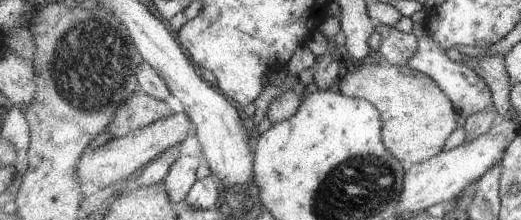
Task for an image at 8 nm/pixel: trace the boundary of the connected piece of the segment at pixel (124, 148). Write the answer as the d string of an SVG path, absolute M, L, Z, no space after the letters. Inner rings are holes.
M187 112L174 113L169 118L130 132L127 136L110 139L104 145L95 147L95 150L87 150L85 158L81 158L76 166L76 177L79 182L83 182L85 178L87 184L111 187L139 172L147 162L155 160L165 149L182 143L187 136L193 135L194 131L194 124Z

